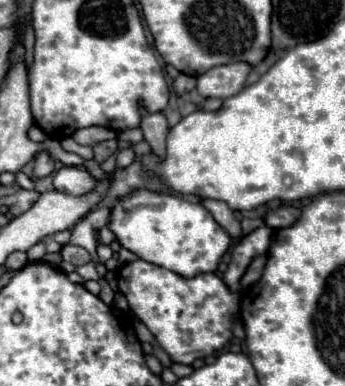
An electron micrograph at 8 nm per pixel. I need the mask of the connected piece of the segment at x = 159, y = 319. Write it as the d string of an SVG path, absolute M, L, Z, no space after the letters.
M137 258L117 270L117 286L127 298L131 314L149 328L157 344L177 364L191 366L195 360L219 352L233 338L231 318L239 310L241 296L239 292L231 292L217 274L209 272L183 278L167 268Z

